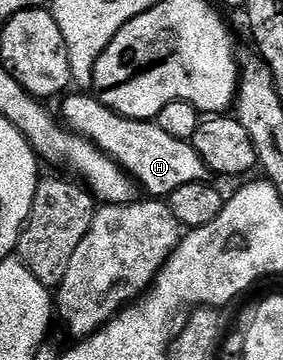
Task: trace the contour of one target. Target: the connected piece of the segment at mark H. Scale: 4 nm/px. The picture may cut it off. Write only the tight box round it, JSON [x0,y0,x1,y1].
[58,92,209,200]

